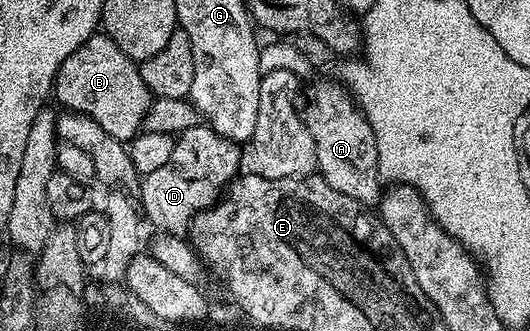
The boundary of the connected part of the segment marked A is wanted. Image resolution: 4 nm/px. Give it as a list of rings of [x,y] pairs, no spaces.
[[[316,82],[308,90],[308,99],[302,102],[302,117],[316,149],[316,170],[321,178],[330,184],[330,188],[338,188],[338,192],[346,192],[354,200],[358,200],[365,208],[372,208],[381,201],[382,179],[378,169],[378,152],[376,137],[370,128],[368,119],[364,117],[356,105],[351,93],[343,85],[335,86],[332,82]]]

